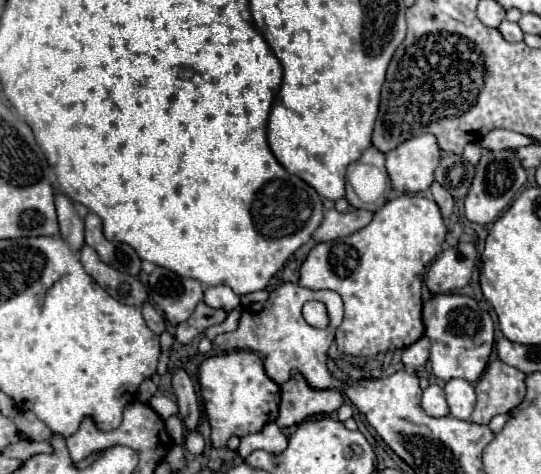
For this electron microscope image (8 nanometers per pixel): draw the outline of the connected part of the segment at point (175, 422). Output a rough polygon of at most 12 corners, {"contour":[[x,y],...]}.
{"contour":[[179,416],[165,420],[167,432],[177,444],[183,440],[183,422]]}

